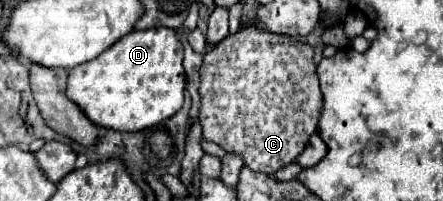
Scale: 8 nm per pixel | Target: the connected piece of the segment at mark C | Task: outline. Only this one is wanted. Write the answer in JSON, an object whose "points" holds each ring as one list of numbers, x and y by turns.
{"points":[[251,23,241,27,237,33,227,35,221,43,203,55,199,77,199,123,203,127,203,139,221,145,231,155,239,155,253,171,261,171,273,177,279,169,297,161,297,157,305,151,309,137,317,131,323,95,315,75,313,47,303,41,265,31,257,23]]}

